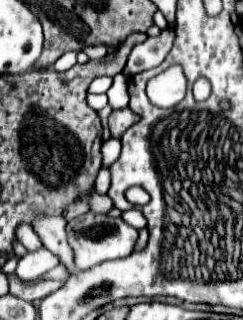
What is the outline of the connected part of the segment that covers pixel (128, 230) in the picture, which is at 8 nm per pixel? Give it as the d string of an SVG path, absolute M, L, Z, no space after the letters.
M87 212L85 216L71 220L67 224L67 240L69 240L69 246L73 248L73 254L75 254L75 258L73 258L75 268L87 270L99 262L129 256L133 252L133 246L137 240L137 230L127 226L121 218L109 218L105 214Z

